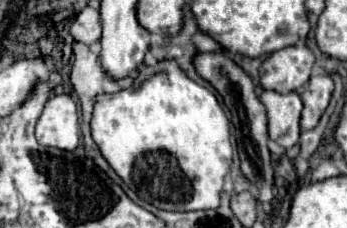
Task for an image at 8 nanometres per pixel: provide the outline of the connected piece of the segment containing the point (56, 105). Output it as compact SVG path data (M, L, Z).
M57 93L45 103L35 135L45 147L73 151L79 145L79 115L71 95Z

